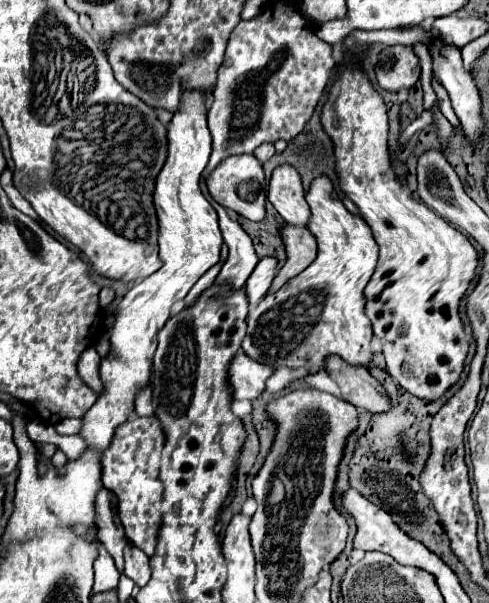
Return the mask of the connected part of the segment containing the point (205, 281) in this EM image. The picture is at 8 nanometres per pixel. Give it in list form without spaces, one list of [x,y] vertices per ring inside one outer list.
[[[220,259],[216,265],[212,265],[212,267],[210,267],[210,269],[208,269],[208,271],[206,271],[198,281],[196,281],[196,285],[194,285],[194,287],[188,291],[188,295],[184,297],[184,303],[186,303],[186,305],[194,303],[194,301],[196,301],[196,297],[198,297],[206,287],[210,287],[210,285],[212,285],[212,281],[216,279],[216,275],[218,275],[218,271],[222,269],[222,265],[224,265],[224,261]]]

